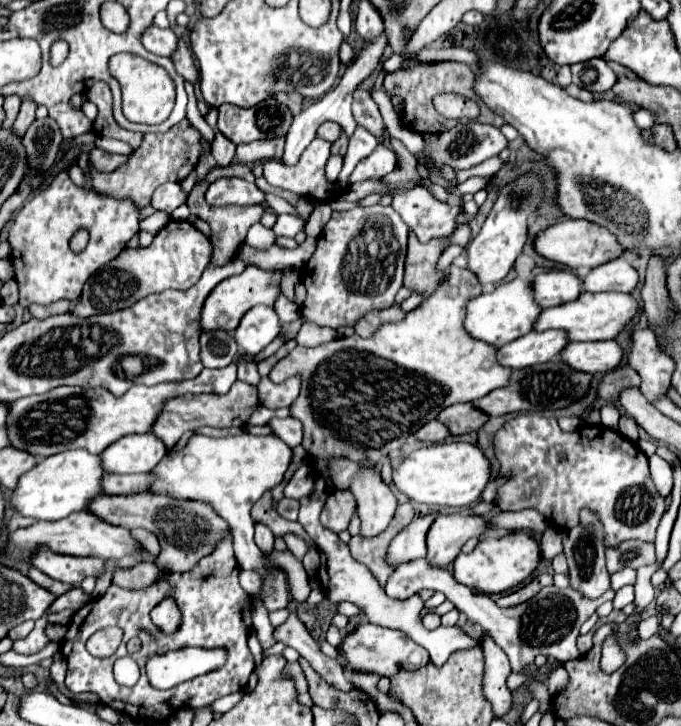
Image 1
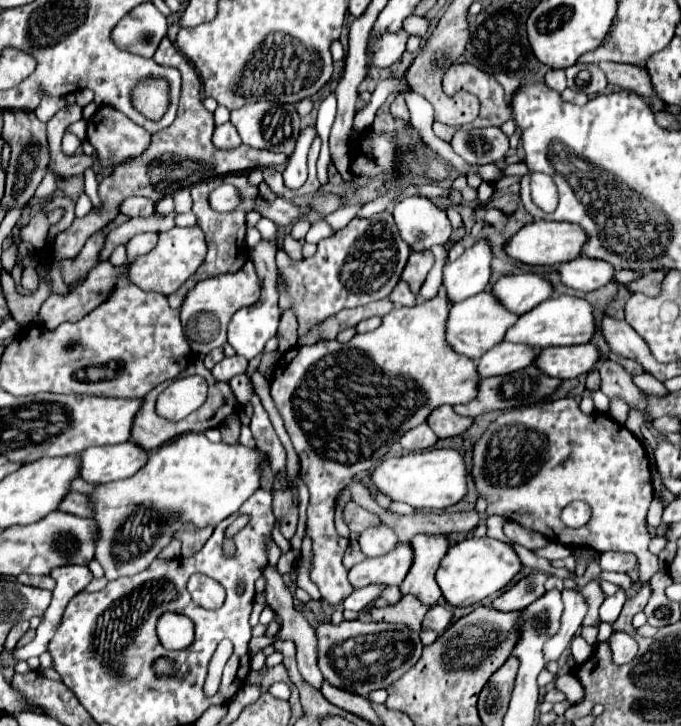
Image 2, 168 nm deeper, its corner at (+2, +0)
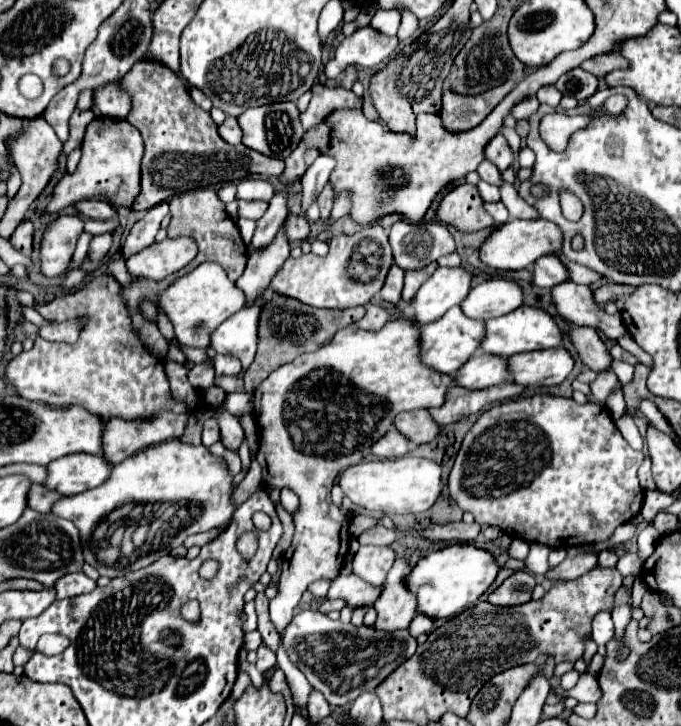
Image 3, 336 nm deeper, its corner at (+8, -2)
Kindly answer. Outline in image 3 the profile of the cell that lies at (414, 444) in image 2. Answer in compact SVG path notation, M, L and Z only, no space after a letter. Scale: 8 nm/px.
M396 429L394 431L388 431L388 435L380 437L374 445L372 445L372 453L376 457L382 457L382 459L392 459L392 457L402 457L406 455L410 449L410 443L408 439L398 433Z

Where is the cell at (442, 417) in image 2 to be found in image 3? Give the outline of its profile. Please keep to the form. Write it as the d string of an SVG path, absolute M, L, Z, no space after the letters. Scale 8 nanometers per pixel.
M416 409L416 411L406 411L396 415L394 427L402 435L408 435L412 445L428 443L440 435L440 427L434 423L434 419L426 409Z

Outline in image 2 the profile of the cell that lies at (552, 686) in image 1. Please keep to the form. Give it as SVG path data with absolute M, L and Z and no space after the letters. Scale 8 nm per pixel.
M566 673L566 675L558 675L556 681L554 681L554 689L562 691L566 695L566 699L574 705L574 703L580 703L582 697L584 697L584 689L580 685L580 681L572 675L572 673Z

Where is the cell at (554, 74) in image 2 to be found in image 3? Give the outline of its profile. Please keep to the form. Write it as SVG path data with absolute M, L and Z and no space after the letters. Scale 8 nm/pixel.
M550 85L550 87L542 87L542 89L538 91L536 97L538 97L540 103L546 103L546 105L550 105L550 107L556 107L556 105L560 103L560 99L562 99L560 91L558 91L554 85Z

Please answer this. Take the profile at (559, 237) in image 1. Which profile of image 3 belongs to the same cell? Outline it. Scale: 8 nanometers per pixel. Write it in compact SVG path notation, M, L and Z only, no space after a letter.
M514 219L500 227L496 227L490 237L480 247L480 261L492 269L528 269L538 257L542 255L554 255L562 247L562 231L546 221L526 221L526 219Z

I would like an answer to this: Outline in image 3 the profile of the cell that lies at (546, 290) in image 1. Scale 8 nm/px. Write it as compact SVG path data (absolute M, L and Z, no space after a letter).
M490 279L470 289L460 309L470 319L492 319L506 315L522 305L522 289L514 281L506 279Z

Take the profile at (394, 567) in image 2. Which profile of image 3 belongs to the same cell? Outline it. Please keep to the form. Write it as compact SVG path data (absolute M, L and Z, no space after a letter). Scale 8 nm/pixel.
M354 573L336 577L332 587L328 589L328 597L330 599L338 599L340 597L340 599L344 599L346 607L350 607L350 609L370 607L370 605L374 605L378 595L380 595L378 589L374 589L372 585L368 585L366 581L362 581Z

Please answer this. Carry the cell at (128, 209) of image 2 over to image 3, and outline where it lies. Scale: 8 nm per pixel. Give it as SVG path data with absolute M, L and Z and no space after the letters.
M96 199L78 201L78 203L74 205L74 209L76 209L82 217L86 217L86 219L102 219L102 221L106 221L106 219L112 219L112 217L116 215L116 211L114 211L114 207L112 207L110 203L106 203L106 201L96 201Z

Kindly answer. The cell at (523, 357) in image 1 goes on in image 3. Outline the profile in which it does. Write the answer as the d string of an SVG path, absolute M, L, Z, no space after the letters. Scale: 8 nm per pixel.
M476 353L458 369L452 383L460 385L464 389L470 389L470 391L478 391L484 387L504 383L506 379L508 379L506 359L502 359L498 355Z

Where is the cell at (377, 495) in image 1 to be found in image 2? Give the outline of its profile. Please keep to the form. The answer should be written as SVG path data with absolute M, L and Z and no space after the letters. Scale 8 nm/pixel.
M380 523L376 527L370 527L370 529L364 529L360 533L358 541L360 541L360 547L366 553L366 557L384 555L398 545L398 539L396 539L394 531L384 523Z

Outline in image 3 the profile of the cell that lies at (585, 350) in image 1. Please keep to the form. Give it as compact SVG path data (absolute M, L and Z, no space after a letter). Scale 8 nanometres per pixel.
M544 349L508 357L510 381L522 387L550 387L562 383L574 367L566 349Z

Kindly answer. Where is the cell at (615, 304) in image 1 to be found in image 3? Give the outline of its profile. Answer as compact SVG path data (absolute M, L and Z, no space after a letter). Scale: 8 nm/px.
M518 307L516 311L512 311L512 315L502 315L500 319L488 319L484 323L484 327L486 327L486 331L484 331L480 349L484 353L498 355L498 357L510 357L510 355L524 353L524 351L558 347L560 339L562 339L560 329L552 321L552 317L538 307Z

